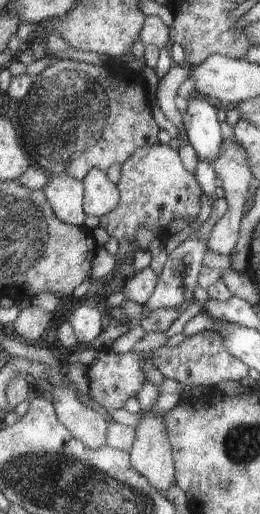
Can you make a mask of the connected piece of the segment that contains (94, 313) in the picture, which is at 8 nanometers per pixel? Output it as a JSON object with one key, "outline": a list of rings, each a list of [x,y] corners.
{"outline":[[[83,305],[77,308],[69,317],[68,321],[74,327],[78,337],[79,346],[89,346],[93,339],[97,339],[103,333],[106,319],[97,307]]]}

